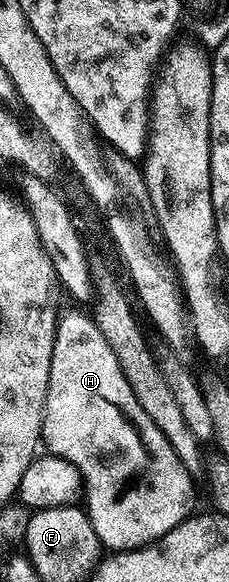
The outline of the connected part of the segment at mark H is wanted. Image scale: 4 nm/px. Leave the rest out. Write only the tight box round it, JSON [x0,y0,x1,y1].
[41,310,194,551]

